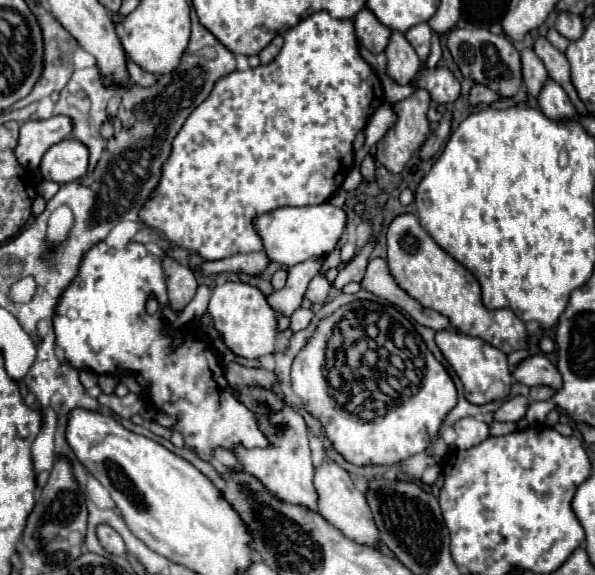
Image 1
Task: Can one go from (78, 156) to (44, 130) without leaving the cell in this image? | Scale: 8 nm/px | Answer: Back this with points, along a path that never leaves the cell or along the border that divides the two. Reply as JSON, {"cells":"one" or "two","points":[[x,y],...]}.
{"cells":"two","points":[[38,172],[43,154],[51,146],[57,144],[57,142],[71,137]]}

